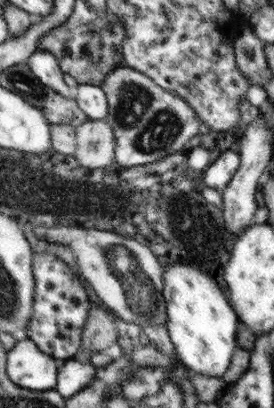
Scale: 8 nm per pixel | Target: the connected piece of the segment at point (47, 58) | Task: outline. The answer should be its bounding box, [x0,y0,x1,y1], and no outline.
[27,50,76,99]

